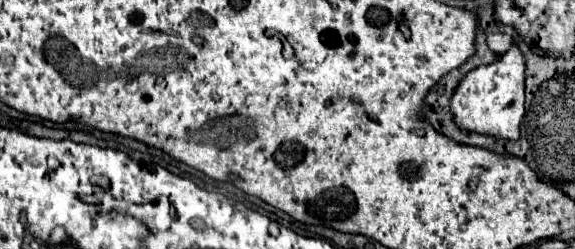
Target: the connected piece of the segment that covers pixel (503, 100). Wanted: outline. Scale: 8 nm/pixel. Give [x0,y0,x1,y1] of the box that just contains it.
[449,46,525,140]

